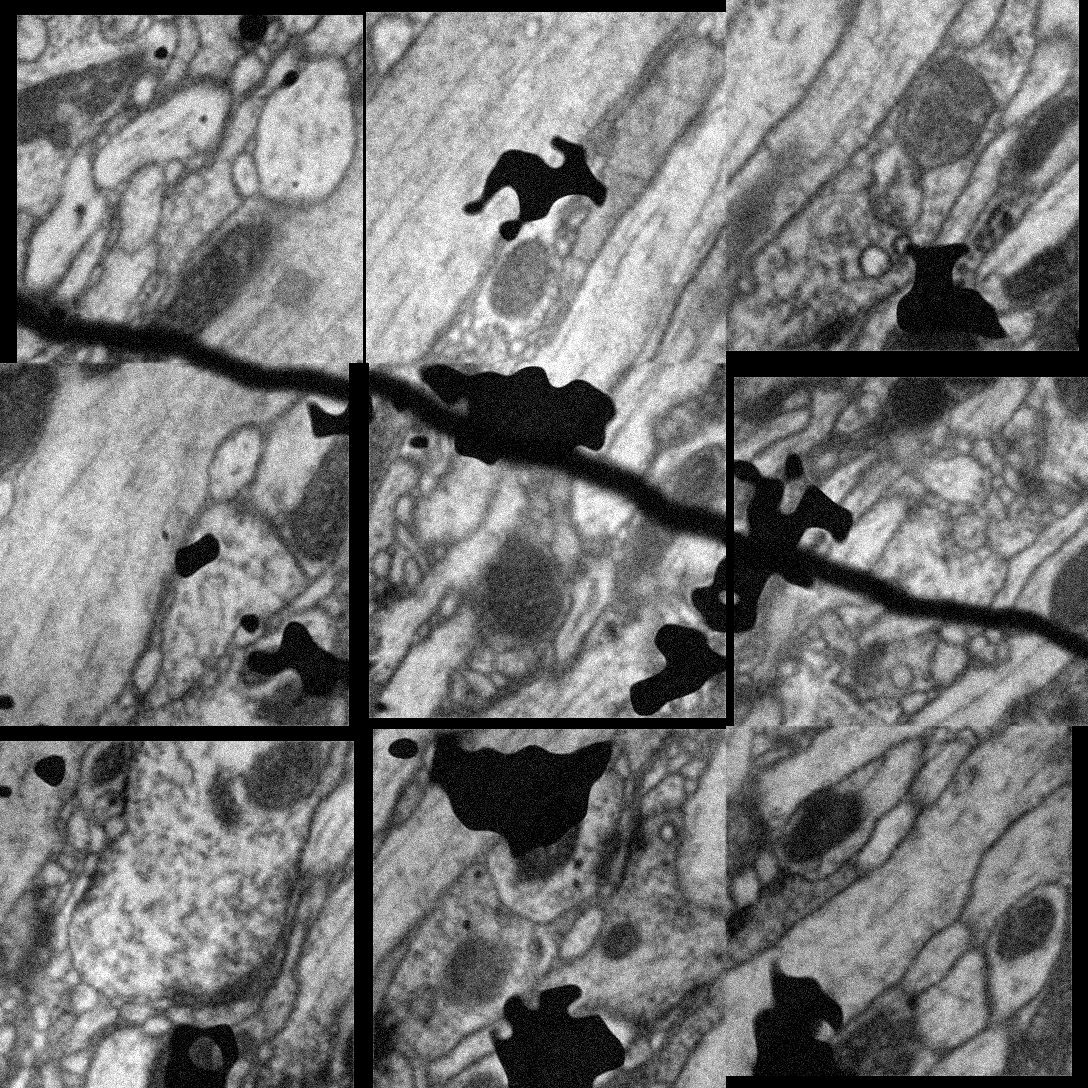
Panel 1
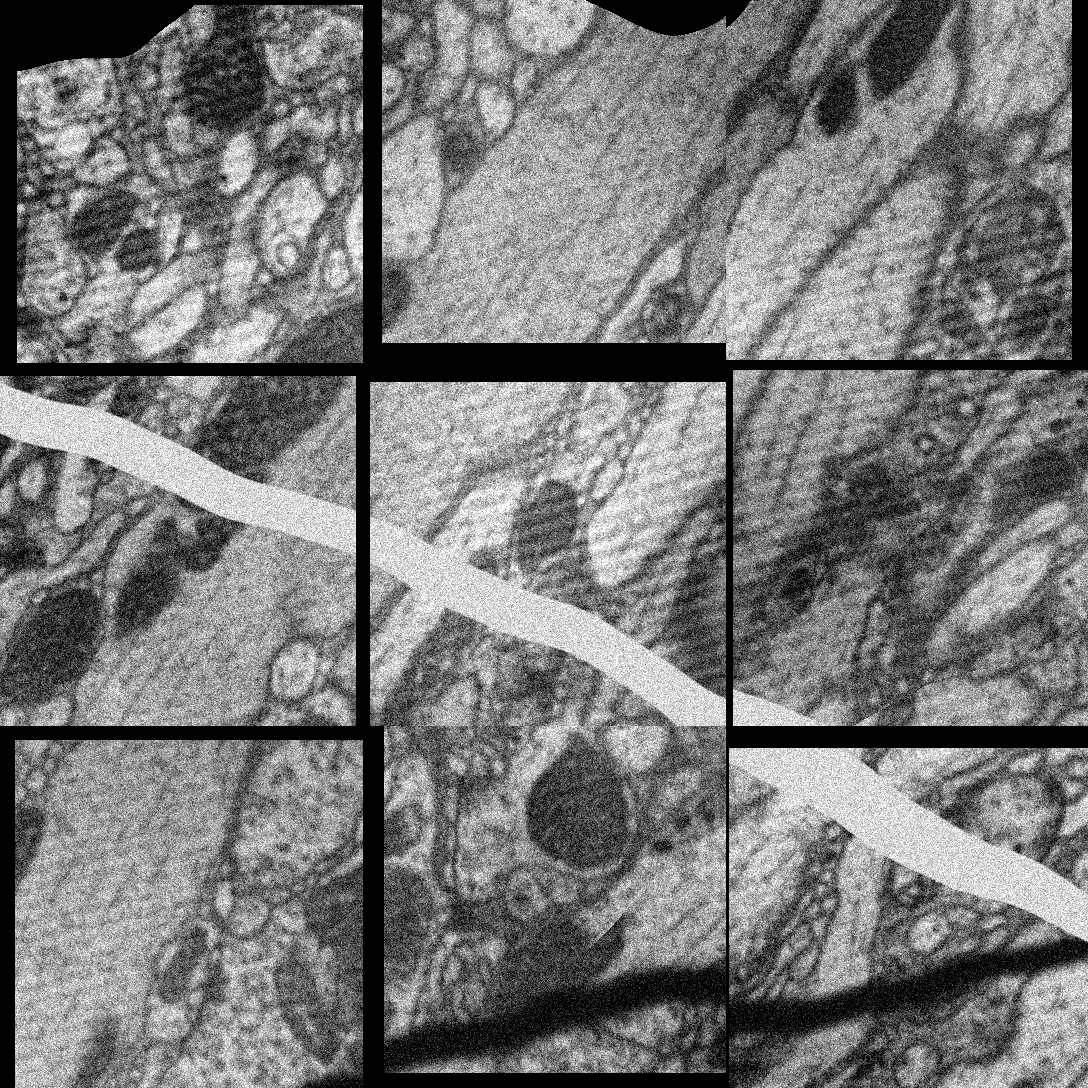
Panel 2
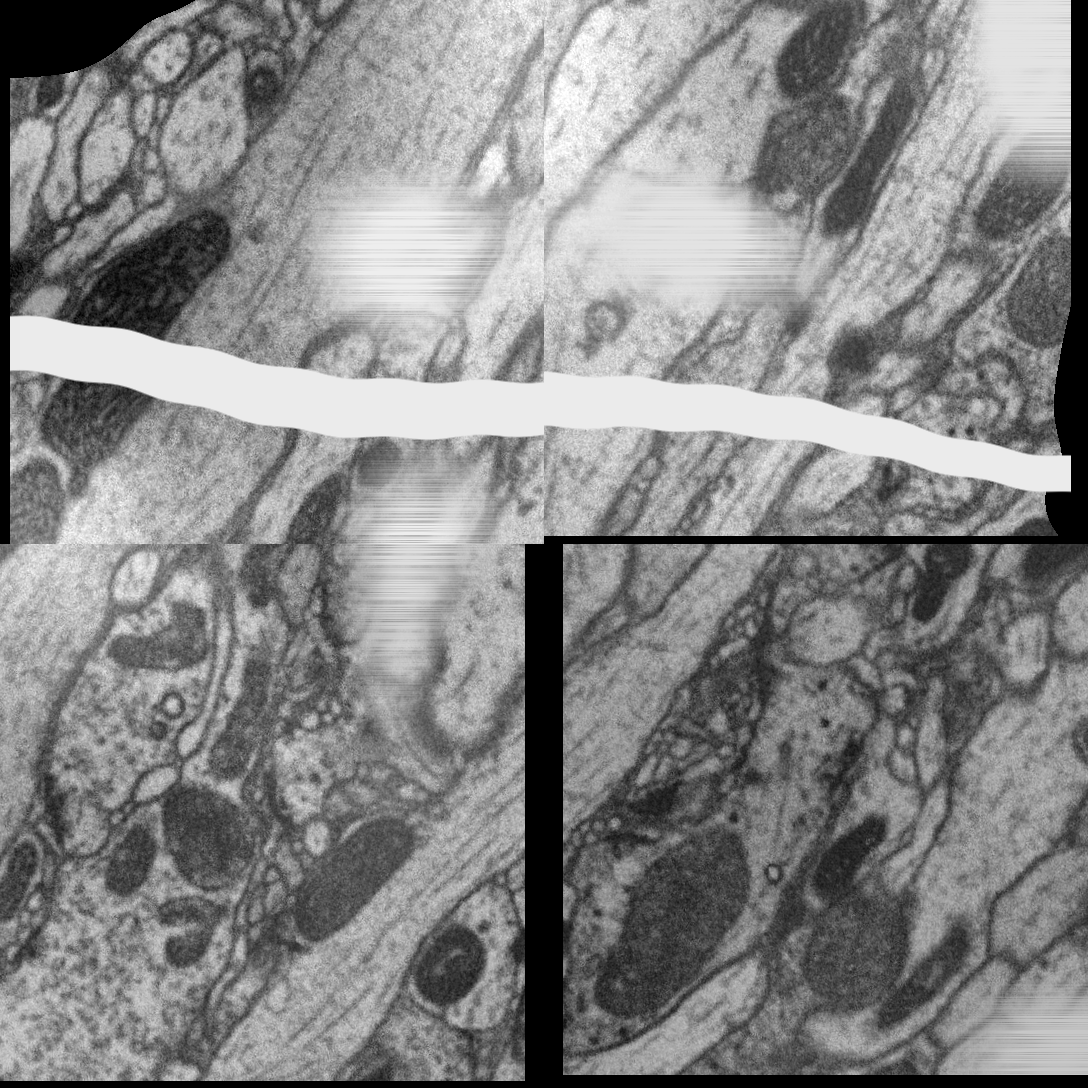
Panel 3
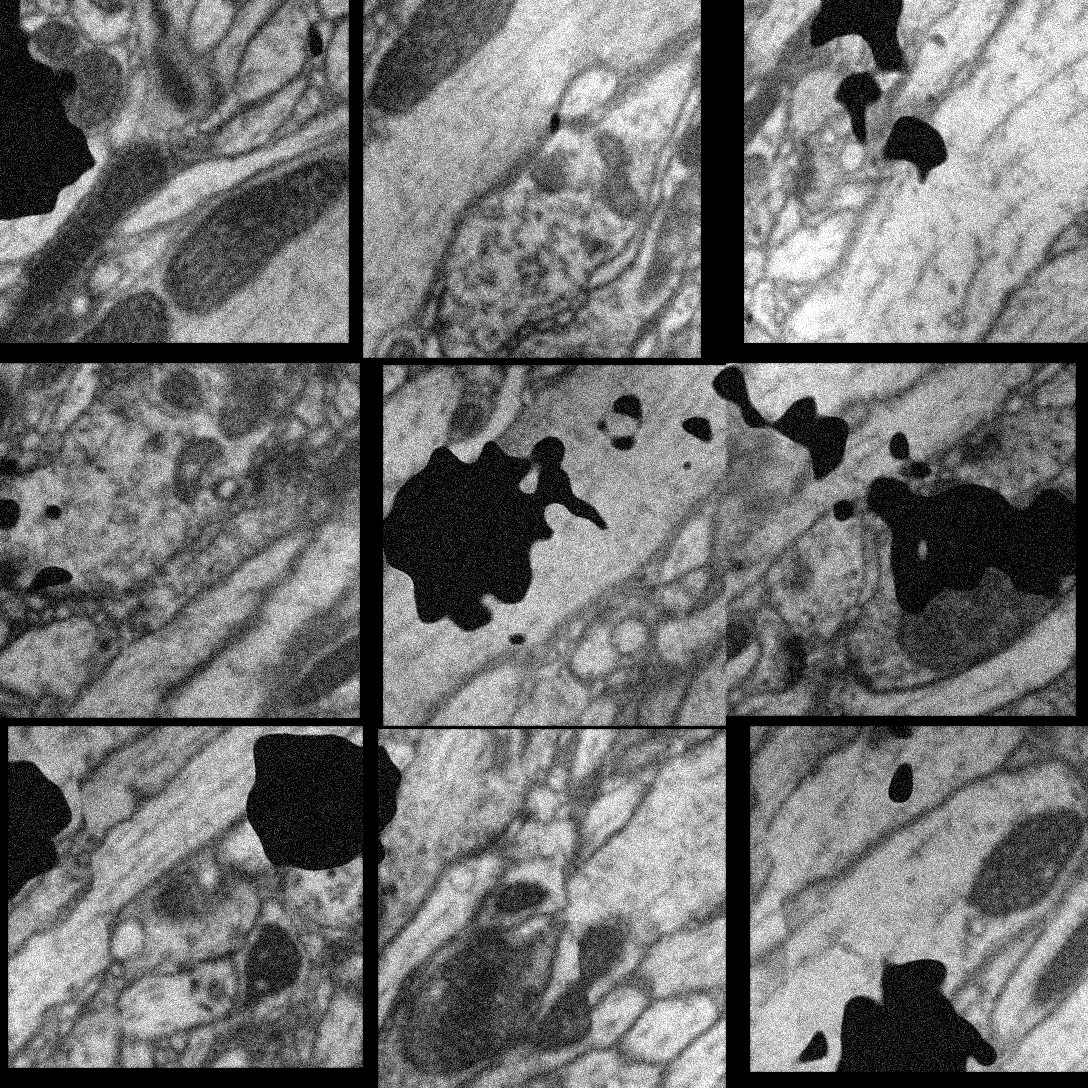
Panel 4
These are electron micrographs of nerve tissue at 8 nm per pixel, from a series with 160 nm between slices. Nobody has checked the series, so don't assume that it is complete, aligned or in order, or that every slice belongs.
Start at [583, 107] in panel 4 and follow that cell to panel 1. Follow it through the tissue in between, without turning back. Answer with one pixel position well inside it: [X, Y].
[238, 464]

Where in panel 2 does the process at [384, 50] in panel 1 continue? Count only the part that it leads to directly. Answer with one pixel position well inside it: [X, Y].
[494, 102]

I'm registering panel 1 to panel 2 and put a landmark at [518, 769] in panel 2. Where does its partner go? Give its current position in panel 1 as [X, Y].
[450, 556]

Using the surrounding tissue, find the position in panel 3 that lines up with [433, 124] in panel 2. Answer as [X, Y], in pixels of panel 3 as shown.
[230, 88]

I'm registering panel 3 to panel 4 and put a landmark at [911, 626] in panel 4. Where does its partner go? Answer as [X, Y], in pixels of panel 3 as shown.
[610, 981]

